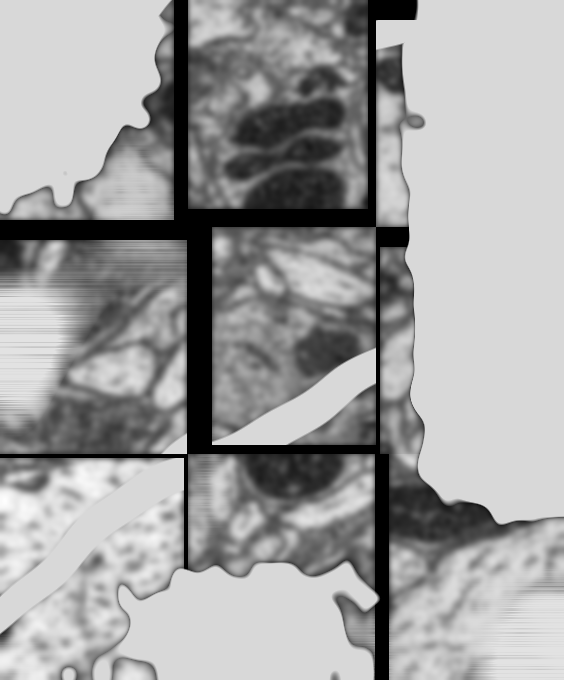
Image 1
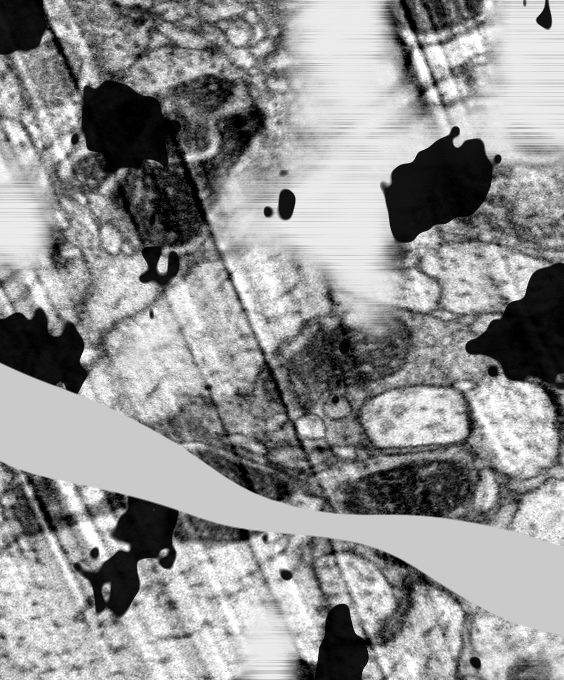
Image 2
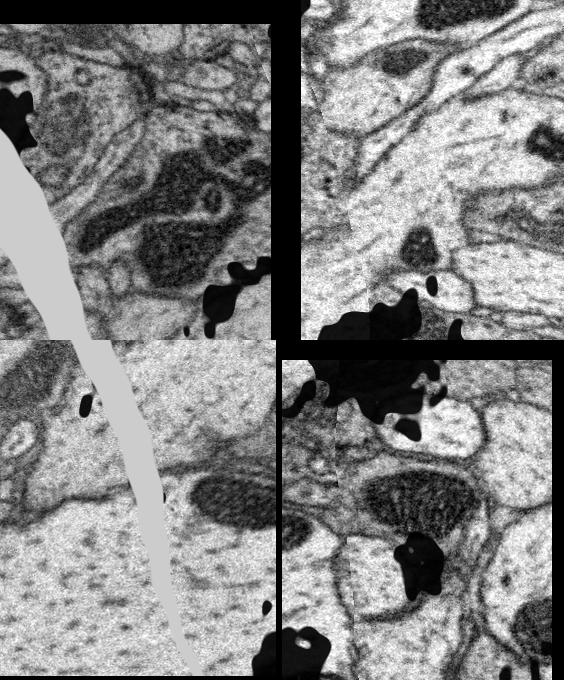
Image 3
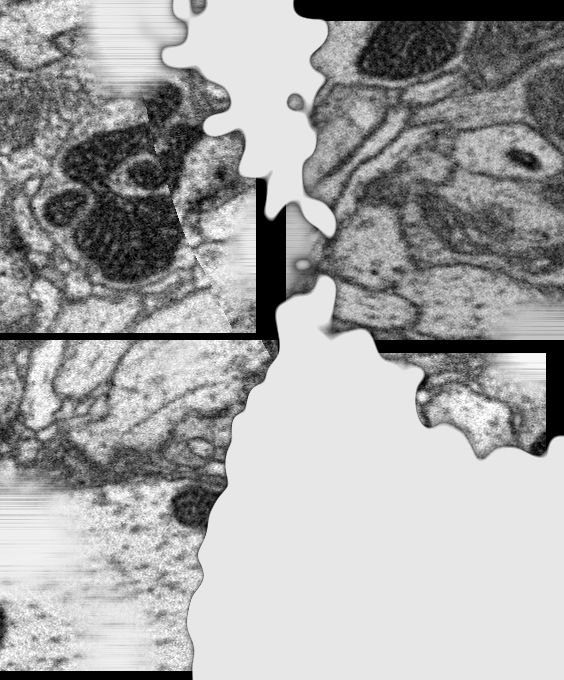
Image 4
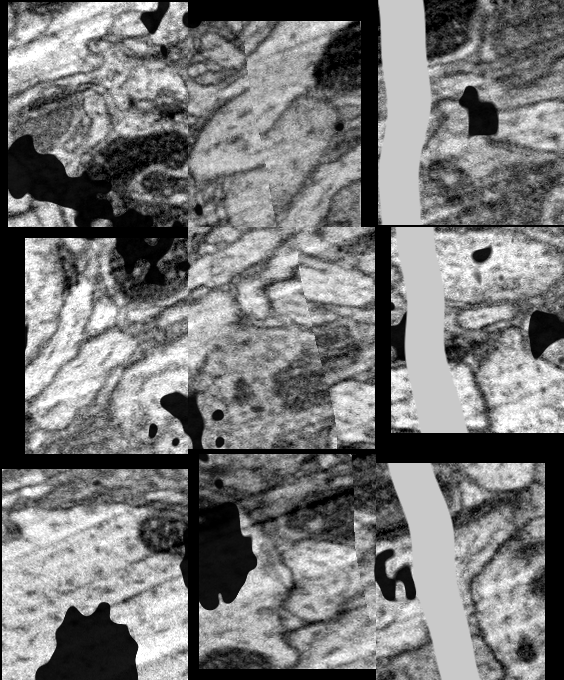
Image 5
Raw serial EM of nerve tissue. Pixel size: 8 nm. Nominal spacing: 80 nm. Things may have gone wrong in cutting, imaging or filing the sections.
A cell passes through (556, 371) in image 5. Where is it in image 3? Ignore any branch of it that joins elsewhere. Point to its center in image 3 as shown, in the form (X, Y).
(523, 461)

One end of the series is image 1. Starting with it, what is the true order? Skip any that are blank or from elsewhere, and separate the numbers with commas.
1, 5, 4, 2, 3

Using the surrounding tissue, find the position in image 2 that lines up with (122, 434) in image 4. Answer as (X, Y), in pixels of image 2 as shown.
(131, 393)

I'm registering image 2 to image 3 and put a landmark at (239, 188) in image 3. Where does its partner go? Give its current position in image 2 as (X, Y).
(236, 125)

